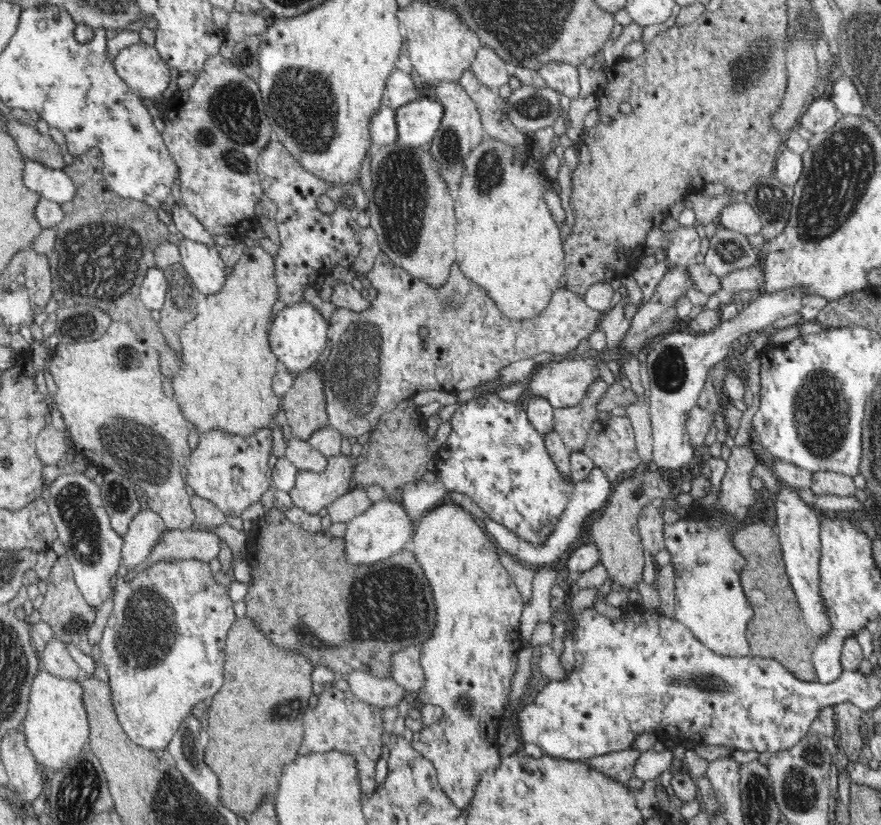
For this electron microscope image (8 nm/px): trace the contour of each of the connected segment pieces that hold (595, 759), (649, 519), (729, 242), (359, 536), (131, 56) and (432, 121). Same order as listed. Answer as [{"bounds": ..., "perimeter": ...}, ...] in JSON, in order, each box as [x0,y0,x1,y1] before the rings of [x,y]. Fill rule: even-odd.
[{"bounds":[582,748,641,784],"perimeter":[[[630,748],[600,756],[593,756],[592,758],[582,760],[582,762],[588,763],[594,771],[605,774],[620,784],[627,784],[634,776],[636,759],[641,753],[636,748]]]},{"bounds":[637,503,665,556],"perimeter":[[[649,503],[642,510],[637,526],[644,550],[648,550],[654,556],[660,550],[665,549],[665,524],[658,508]]]},{"bounds":[703,225,762,277],"perimeter":[[[721,225],[709,244],[703,265],[716,276],[723,277],[732,270],[740,270],[761,262],[762,256],[750,245],[746,235]]]},{"bounds":[345,502,416,564],"perimeter":[[[374,502],[363,514],[347,523],[345,530],[346,561],[350,564],[374,564],[388,561],[409,546],[416,528],[415,522],[408,517],[404,502]]]},{"bounds":[113,42,175,102],"perimeter":[[[144,42],[121,50],[113,62],[119,78],[146,102],[166,91],[175,74],[157,50]]]},{"bounds":[394,96,444,148],"perimeter":[[[420,96],[394,112],[398,138],[403,145],[427,148],[442,122],[444,107],[440,101]]]}]

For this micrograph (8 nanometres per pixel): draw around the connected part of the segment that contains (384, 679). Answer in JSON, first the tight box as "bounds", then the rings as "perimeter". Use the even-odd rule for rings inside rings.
{"bounds":[346,671,411,709],"perimeter":[[[352,671],[346,676],[348,690],[358,699],[381,709],[396,707],[403,698],[411,698],[391,676],[374,676],[366,671]]]}

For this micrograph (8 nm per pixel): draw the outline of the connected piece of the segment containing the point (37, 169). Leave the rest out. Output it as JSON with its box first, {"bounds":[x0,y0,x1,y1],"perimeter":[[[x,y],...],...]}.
{"bounds":[24,158,76,205],"perimeter":[[[24,158],[24,185],[59,205],[70,203],[76,196],[76,187],[72,179],[61,169],[44,166],[41,162]]]}

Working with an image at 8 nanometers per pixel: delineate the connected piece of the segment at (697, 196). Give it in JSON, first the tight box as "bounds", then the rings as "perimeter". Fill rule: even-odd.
{"bounds":[683,191,734,224],"perimeter":[[[702,191],[686,192],[683,200],[691,200],[693,202],[693,210],[695,212],[695,224],[710,224],[710,222],[718,223],[721,210],[726,207],[729,200],[734,197],[734,193],[725,191],[721,195],[714,197],[706,197]]]}

